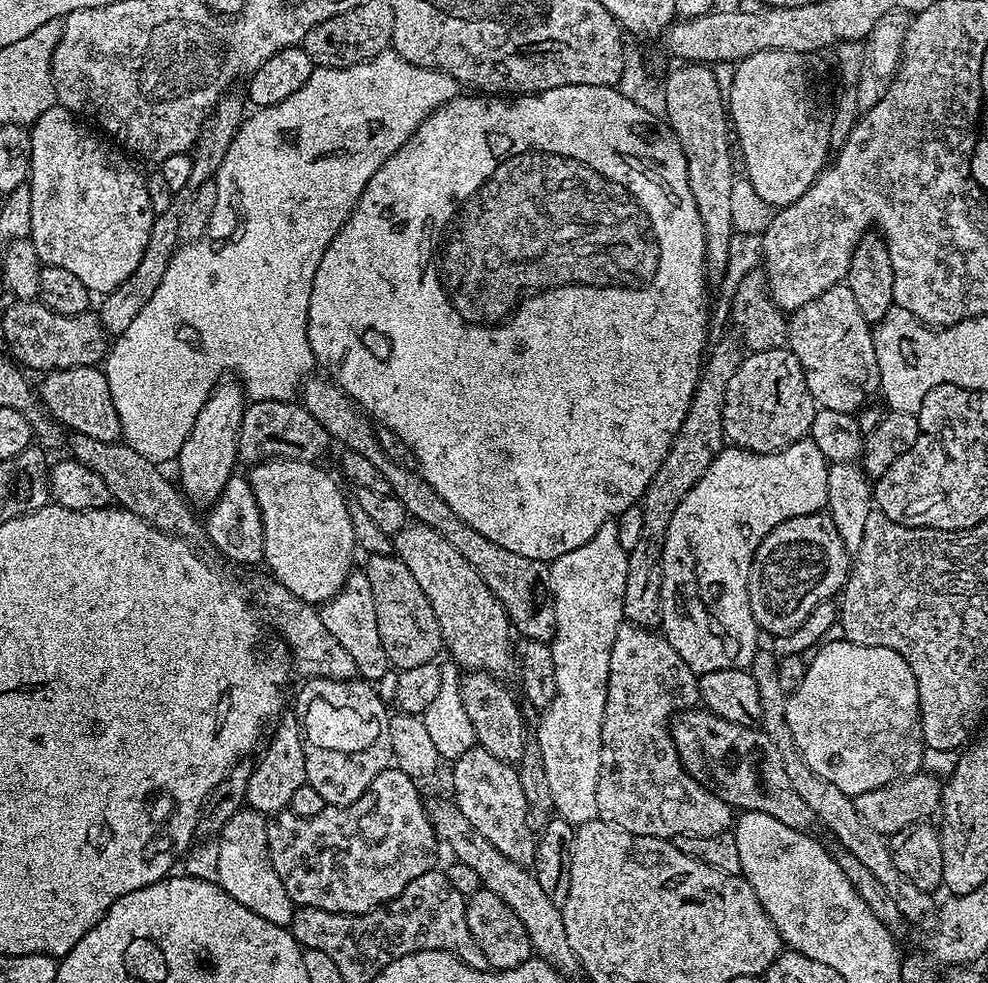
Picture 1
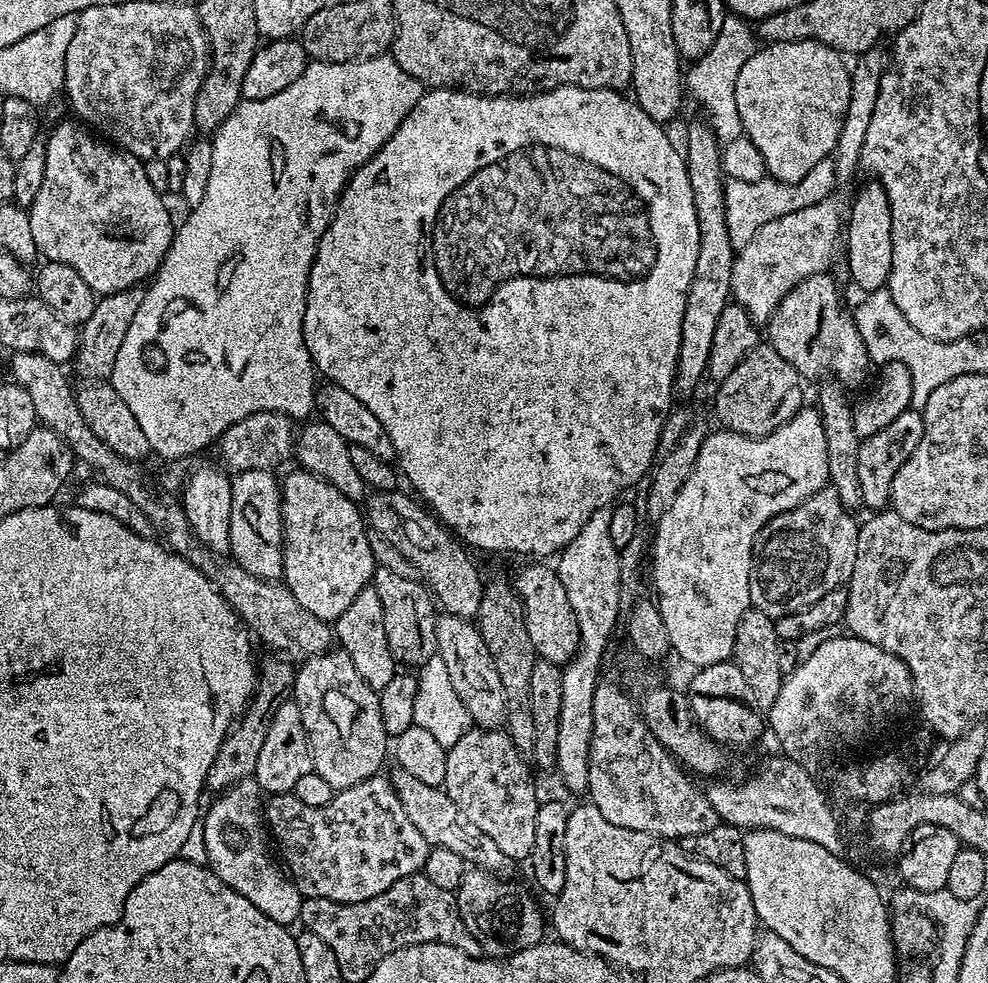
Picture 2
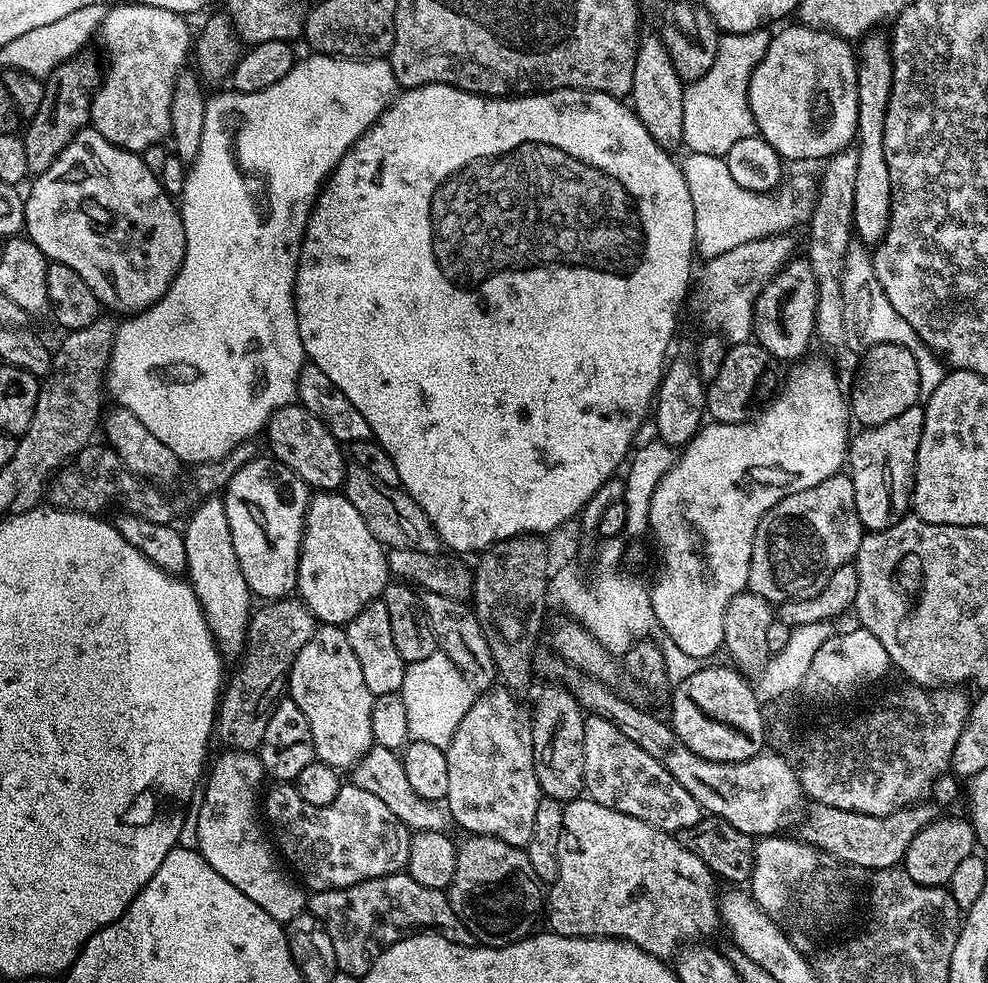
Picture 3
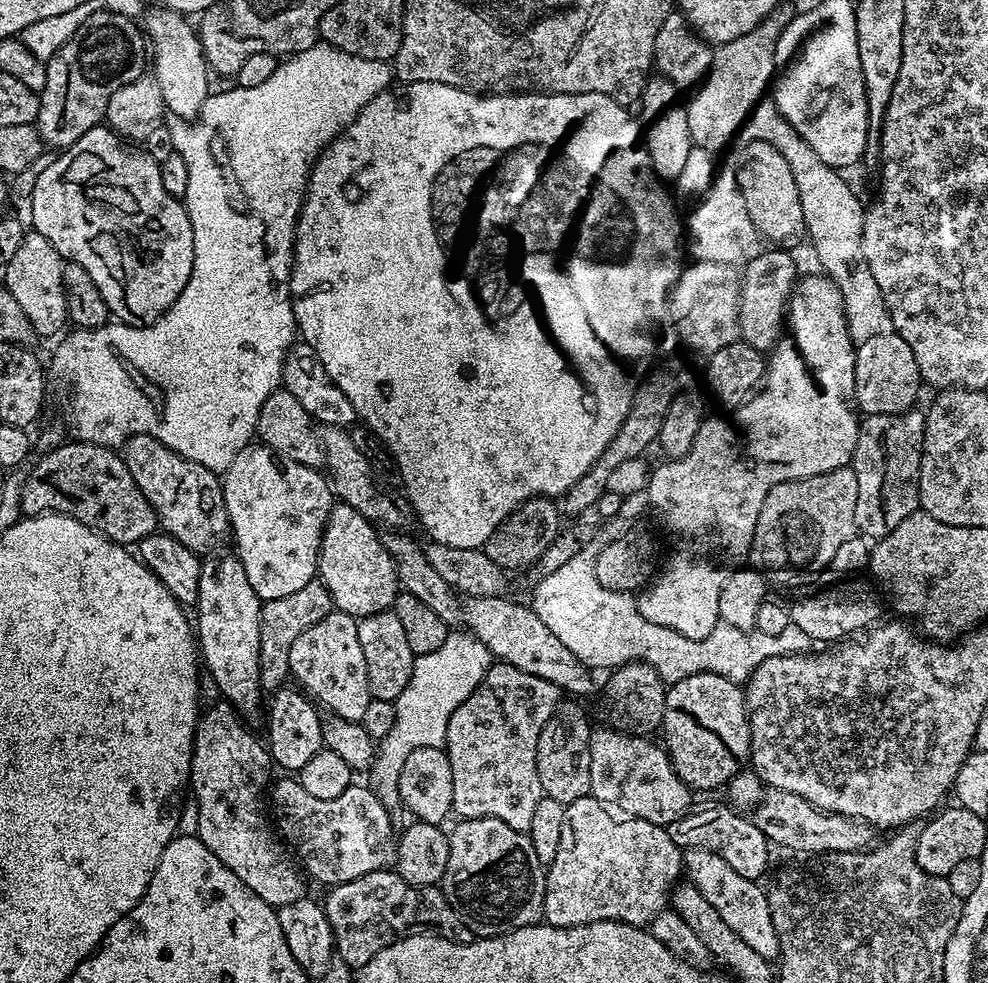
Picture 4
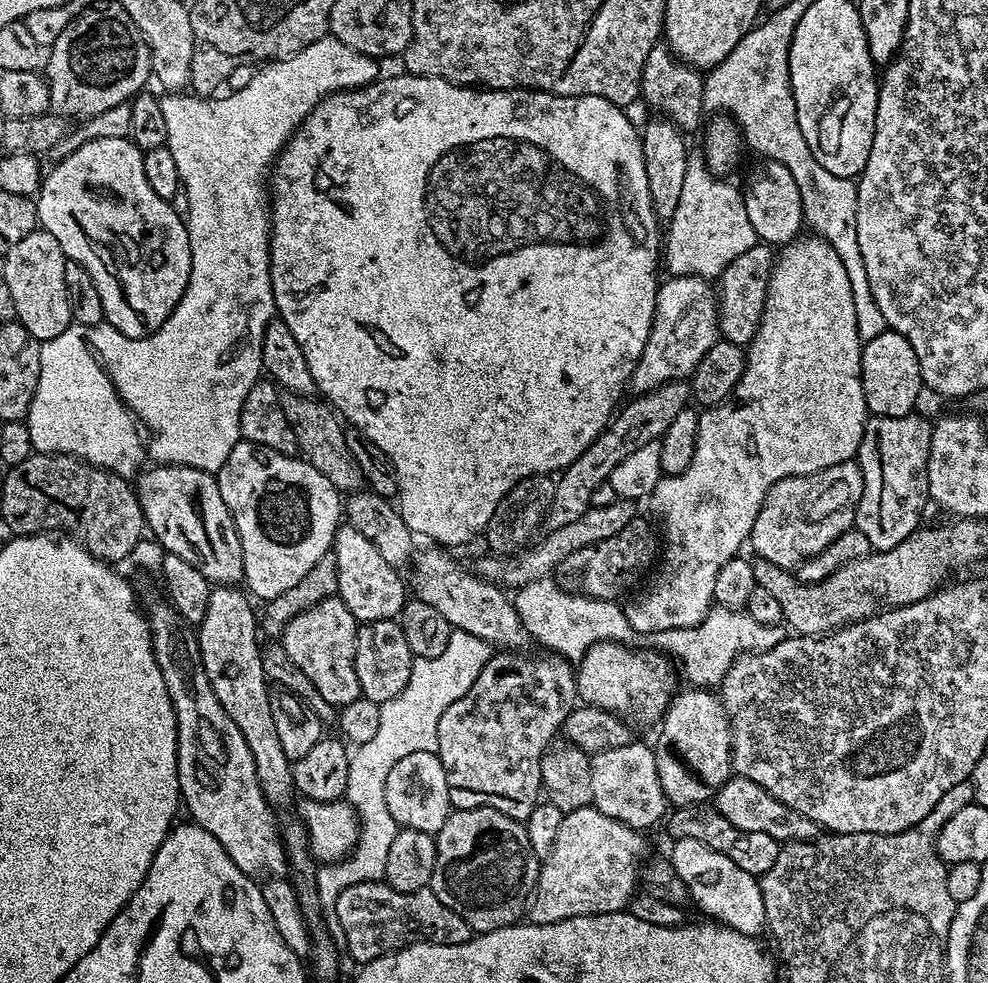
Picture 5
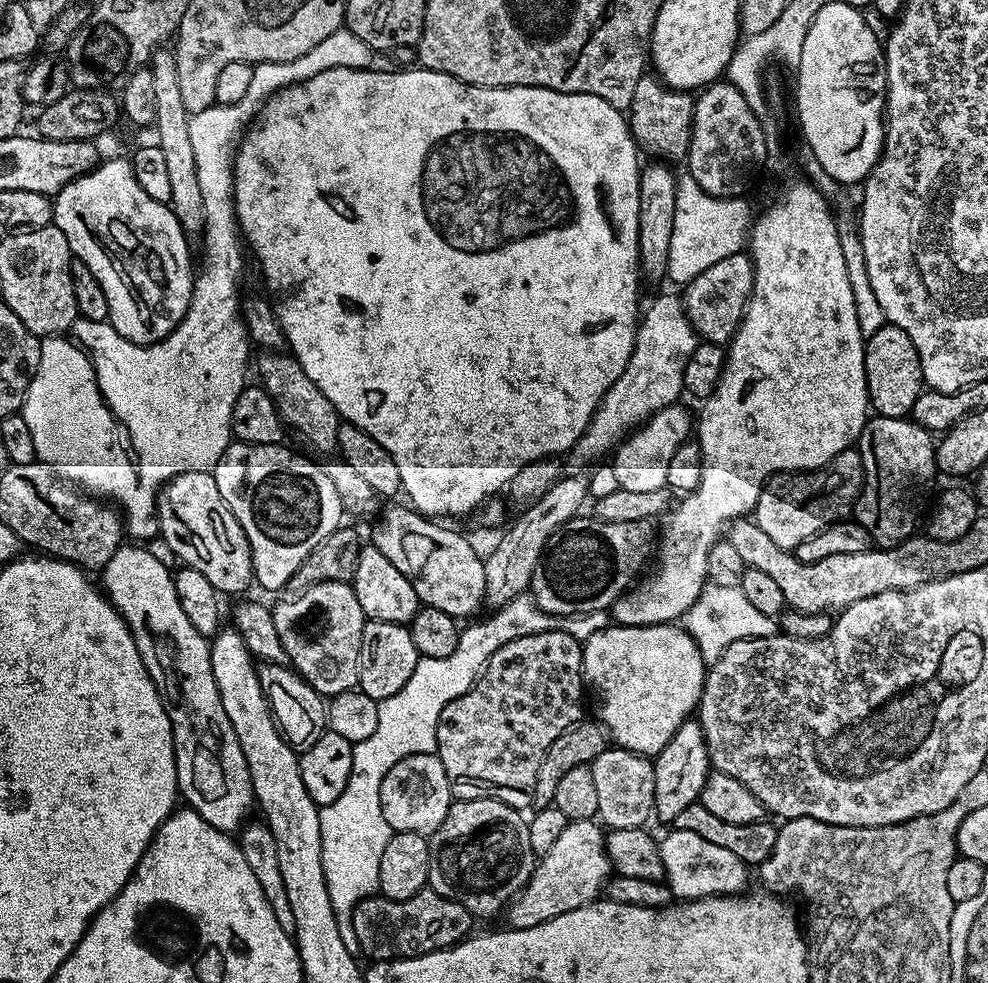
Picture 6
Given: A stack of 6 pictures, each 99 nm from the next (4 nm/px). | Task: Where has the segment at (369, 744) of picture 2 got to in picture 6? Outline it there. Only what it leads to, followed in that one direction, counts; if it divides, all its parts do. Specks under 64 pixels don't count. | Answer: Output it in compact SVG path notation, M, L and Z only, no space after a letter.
M322 582L288 599L292 600L272 608L274 626L282 646L286 646L288 664L304 675L303 683L325 698L355 689L360 683L360 643L366 617L351 583Z

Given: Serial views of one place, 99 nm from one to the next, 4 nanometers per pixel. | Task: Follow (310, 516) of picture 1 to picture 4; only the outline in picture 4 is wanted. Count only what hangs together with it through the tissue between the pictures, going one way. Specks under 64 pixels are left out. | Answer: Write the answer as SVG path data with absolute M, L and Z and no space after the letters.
M337 503L328 516L324 536L320 540L318 579L326 586L335 611L359 618L387 612L395 605L398 595L397 563L376 532L377 529L365 516L345 504Z

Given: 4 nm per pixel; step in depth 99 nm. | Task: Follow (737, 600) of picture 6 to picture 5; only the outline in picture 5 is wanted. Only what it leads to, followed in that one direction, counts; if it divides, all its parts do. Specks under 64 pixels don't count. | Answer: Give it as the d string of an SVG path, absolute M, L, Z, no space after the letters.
M713 606L706 614L704 621L698 626L674 632L654 632L651 633L650 640L656 643L653 644L655 651L667 654L677 665L684 664L682 676L683 679L685 676L689 680L687 682L689 685L705 690L712 690L723 682L730 670L730 666L739 656L744 655L746 652L765 652L766 650L770 650L774 646L778 646L778 642L787 640L789 635L789 629L783 623L763 625L761 622L756 622L745 610Z

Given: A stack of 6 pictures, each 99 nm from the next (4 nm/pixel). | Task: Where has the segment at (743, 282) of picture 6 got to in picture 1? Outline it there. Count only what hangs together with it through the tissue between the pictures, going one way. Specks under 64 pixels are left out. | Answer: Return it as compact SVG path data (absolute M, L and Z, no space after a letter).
M847 283L830 286L830 290L791 313L787 323L787 347L804 367L806 386L810 386L810 394L819 407L856 414L872 395L879 393L880 371L872 328L862 318L862 310L858 310L858 302L854 302Z

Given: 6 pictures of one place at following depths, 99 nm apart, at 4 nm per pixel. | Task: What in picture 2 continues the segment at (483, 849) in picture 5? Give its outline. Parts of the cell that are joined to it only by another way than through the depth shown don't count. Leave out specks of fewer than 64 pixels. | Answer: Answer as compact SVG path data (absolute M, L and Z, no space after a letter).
M481 868L465 871L462 882L455 894L458 902L458 914L466 922L466 930L478 938L484 956L488 958L507 958L541 943L545 939L546 916L536 909L536 902L531 894L511 879L484 872Z

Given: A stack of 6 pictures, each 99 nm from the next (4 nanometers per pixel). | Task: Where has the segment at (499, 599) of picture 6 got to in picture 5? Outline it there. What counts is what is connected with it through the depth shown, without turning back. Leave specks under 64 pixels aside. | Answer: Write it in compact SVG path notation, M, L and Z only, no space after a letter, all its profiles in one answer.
M672 380L669 384L658 386L652 392L639 393L632 399L636 400L630 401L628 405L625 403L613 415L604 433L571 466L559 473L554 490L554 502L546 521L549 529L566 526L566 522L582 518L582 514L586 514L586 510L592 507L590 494L594 494L598 486L609 483L614 470L626 461L634 450L660 440L666 426L670 426L675 416L682 414L682 410L689 407L690 384L688 380Z

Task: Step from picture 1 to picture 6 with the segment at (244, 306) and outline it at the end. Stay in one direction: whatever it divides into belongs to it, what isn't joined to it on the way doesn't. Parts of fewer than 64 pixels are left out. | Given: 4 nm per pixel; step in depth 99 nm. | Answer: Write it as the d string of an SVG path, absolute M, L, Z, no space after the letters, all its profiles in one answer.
M342 26L338 30L334 30L334 34L330 34L330 38L324 39L323 42L318 42L318 46L312 47L307 54L302 54L302 58L294 58L294 62L266 62L265 64L255 65L250 78L250 90L246 90L246 98L242 98L242 102L234 102L233 104L213 103L212 107L189 115L191 148L194 149L199 189L202 190L202 198L205 199L205 226L202 233L202 241L204 240L204 271L201 274L199 271L199 274L195 277L192 286L192 301L188 303L183 322L165 340L160 340L156 344L135 344L126 338L122 338L122 334L115 332L111 324L107 322L99 324L93 320L83 318L77 319L76 323L68 329L66 334L46 336L41 339L38 370L26 390L26 398L24 399L24 407L22 409L22 415L26 418L26 426L30 426L30 435L34 438L34 450L36 451L37 461L49 464L65 482L83 490L85 493L91 494L96 498L103 498L105 501L113 500L113 502L108 502L115 505L122 513L122 523L127 535L133 541L148 542L151 536L153 538L159 537L160 521L156 519L156 501L160 495L160 489L178 474L206 472L215 468L224 451L228 449L228 445L233 443L234 440L232 434L234 402L238 402L238 394L246 387L247 380L244 379L248 376L248 368L250 372L250 360L248 364L250 341L248 339L248 331L244 325L242 295L240 296L240 275L244 272L245 249L242 247L242 236L238 231L236 223L236 203L232 197L232 165L240 137L244 135L248 125L256 119L265 102L274 93L279 92L280 89L289 88L291 84L300 84L306 78L314 78L314 74L322 74L322 70L330 70L331 68L366 68L373 63L372 59L374 59L372 48L366 46L366 42L362 42L362 38L358 38L358 34L354 34L349 28Z

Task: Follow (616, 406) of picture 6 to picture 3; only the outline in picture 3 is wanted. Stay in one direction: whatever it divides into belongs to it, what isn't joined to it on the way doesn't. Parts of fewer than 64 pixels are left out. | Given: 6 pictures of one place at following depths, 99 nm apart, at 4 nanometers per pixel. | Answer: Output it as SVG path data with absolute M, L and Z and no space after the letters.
M788 234L762 237L718 254L704 264L704 273L701 276L699 273L698 284L700 280L700 308L704 311L709 333L719 333L729 345L746 344L753 339L756 299L781 268L793 259L796 244L790 237Z

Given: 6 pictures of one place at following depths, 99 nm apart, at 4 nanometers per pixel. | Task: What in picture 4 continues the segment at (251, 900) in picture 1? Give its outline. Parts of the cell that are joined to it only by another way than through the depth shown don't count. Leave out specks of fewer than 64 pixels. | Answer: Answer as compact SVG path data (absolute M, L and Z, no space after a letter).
M219 703L209 708L207 705L201 711L192 739L190 789L196 799L194 804L198 814L196 835L222 866L234 870L234 874L238 874L238 878L242 878L244 885L254 890L262 902L279 910L290 902L305 899L305 877L291 859L288 861L284 857L285 849L270 823L269 813L265 811L266 789L270 784L268 749L240 725L241 717L231 704Z

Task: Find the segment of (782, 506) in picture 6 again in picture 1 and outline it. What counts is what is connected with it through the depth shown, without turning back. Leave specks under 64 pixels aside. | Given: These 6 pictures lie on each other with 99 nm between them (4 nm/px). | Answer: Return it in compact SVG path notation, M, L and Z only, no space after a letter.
M821 510L814 514L802 514L798 518L790 518L782 522L770 534L766 534L764 541L752 559L750 574L748 575L748 605L752 616L756 619L757 629L761 633L768 632L772 636L782 634L786 630L794 630L818 606L818 602L832 600L843 589L848 581L850 571L850 554L838 538L838 530L834 526L834 518L827 511Z

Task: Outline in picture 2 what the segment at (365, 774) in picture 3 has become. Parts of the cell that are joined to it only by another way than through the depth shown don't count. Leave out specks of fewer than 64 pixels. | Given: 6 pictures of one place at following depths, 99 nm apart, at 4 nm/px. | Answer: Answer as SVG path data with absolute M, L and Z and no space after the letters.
M399 766L393 767L390 779L392 789L398 794L407 817L410 822L414 822L414 826L418 826L418 831L422 833L422 838L426 838L429 846L454 850L454 854L458 854L458 858L462 858L465 865L492 872L495 876L508 878L513 875L511 872L514 862L509 856L502 854L498 845L485 832L478 830L478 826L474 826L474 822L470 822L470 818L466 818L462 810L458 810L458 806L449 798L443 787L426 786L426 782L412 777L407 770L402 770Z

